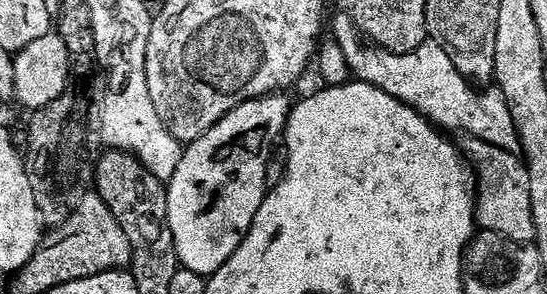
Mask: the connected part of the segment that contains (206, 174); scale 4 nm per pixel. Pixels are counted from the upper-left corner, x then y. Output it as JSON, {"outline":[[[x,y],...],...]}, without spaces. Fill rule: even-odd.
{"outline":[[[280,93],[270,94],[268,98],[256,98],[250,102],[244,102],[239,108],[232,110],[226,118],[219,120],[219,124],[215,124],[203,136],[199,136],[199,140],[190,142],[184,147],[184,154],[179,168],[175,170],[173,178],[167,182],[169,192],[169,227],[171,228],[173,247],[177,253],[178,263],[184,269],[195,272],[196,274],[212,276],[216,270],[223,268],[223,264],[227,264],[227,260],[231,260],[231,256],[237,251],[241,241],[245,239],[245,235],[248,234],[251,224],[255,220],[255,216],[265,199],[267,193],[267,187],[265,185],[265,181],[267,180],[267,164],[273,159],[275,147],[282,141],[285,126],[289,123],[290,109],[291,102],[288,102],[285,96],[282,96]]]}

